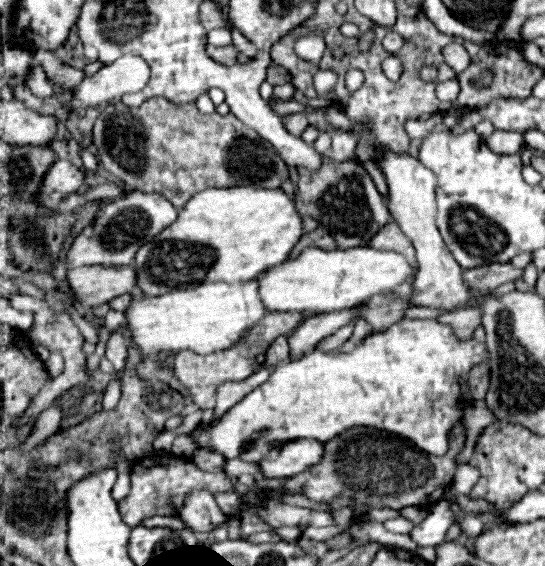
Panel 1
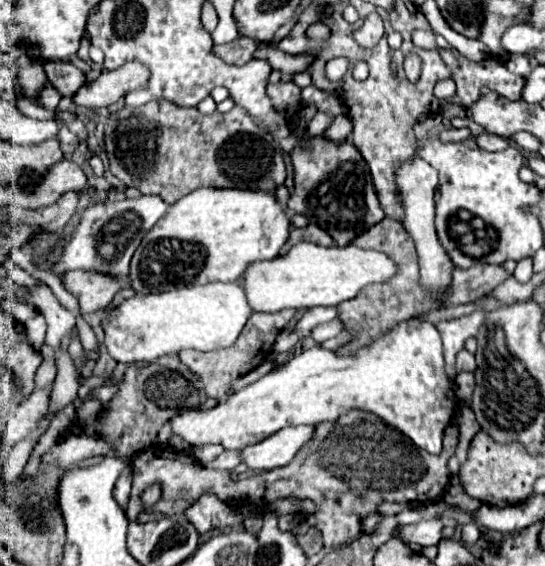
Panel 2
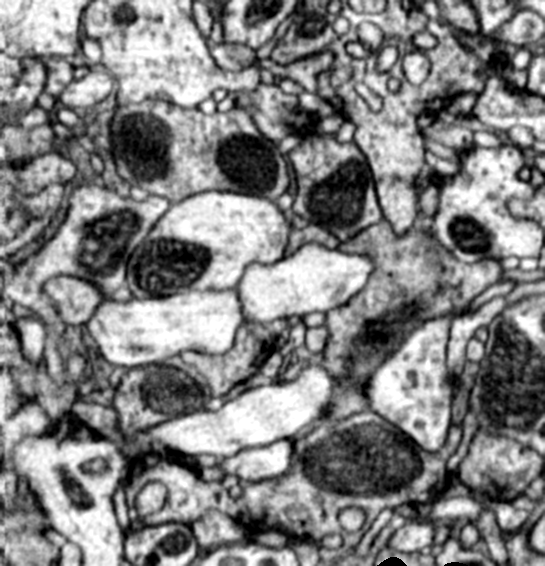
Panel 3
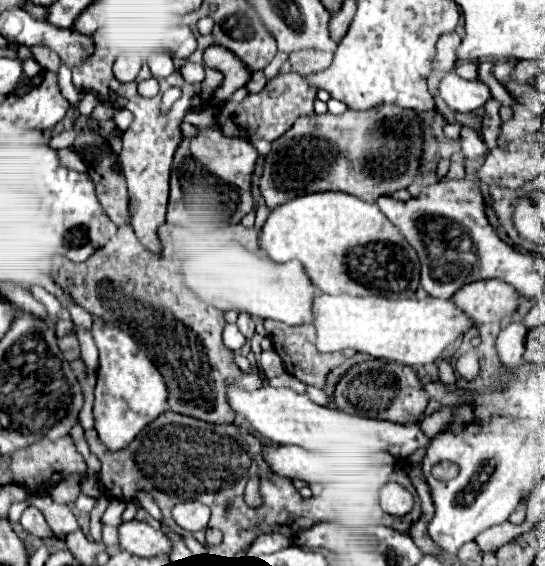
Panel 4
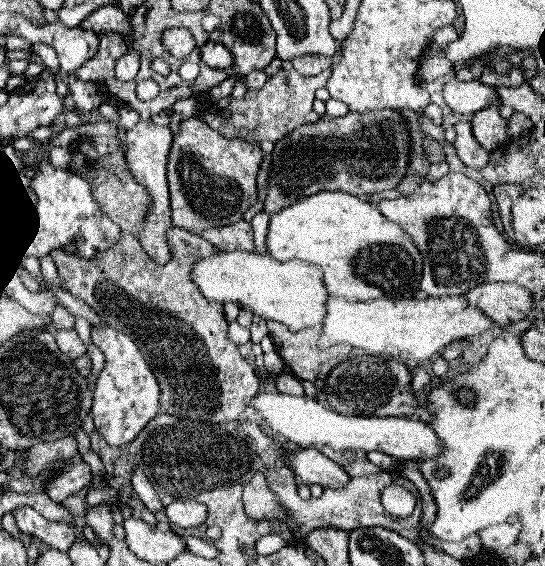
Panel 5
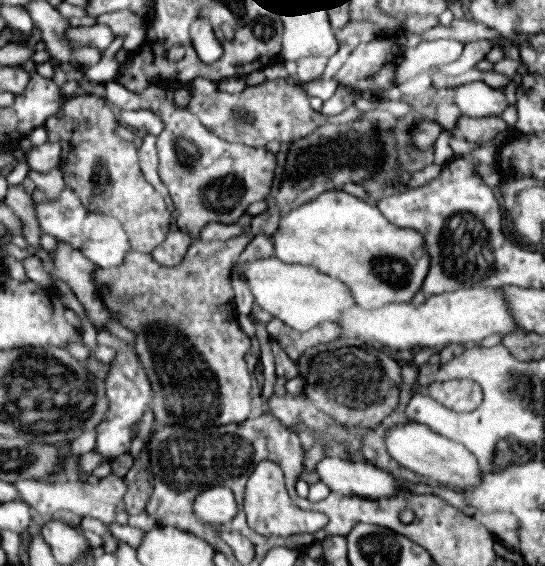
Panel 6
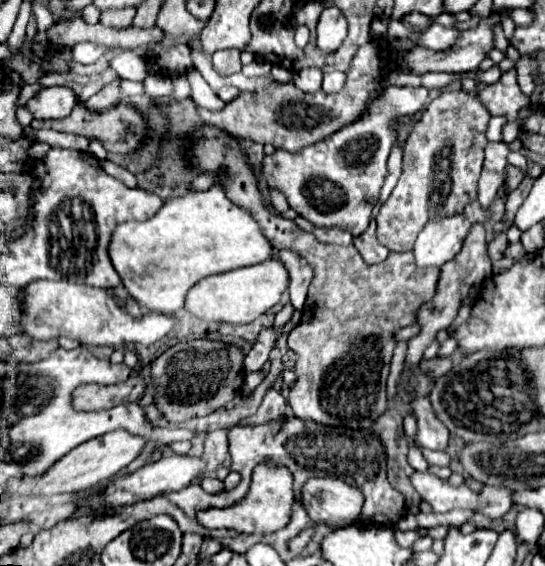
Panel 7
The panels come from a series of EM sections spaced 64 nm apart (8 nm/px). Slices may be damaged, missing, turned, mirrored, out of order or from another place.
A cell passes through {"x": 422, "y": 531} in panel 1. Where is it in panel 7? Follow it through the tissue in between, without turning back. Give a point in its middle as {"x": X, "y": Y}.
{"x": 373, "y": 551}

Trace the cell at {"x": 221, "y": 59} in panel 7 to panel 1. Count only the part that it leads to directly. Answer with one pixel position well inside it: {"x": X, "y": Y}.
{"x": 228, "y": 55}

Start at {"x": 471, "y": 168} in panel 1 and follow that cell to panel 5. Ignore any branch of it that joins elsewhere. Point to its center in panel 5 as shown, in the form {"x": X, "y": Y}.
{"x": 66, "y": 219}

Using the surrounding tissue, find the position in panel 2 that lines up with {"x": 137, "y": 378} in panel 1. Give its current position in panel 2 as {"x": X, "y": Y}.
{"x": 141, "y": 373}

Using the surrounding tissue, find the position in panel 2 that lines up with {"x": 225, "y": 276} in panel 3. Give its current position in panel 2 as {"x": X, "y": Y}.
{"x": 220, "y": 273}

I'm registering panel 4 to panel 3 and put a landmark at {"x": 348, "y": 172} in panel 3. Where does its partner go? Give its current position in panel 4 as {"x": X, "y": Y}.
{"x": 196, "y": 172}

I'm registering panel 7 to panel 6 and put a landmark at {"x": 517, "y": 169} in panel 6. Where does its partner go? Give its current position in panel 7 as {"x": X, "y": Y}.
{"x": 19, "y": 162}

